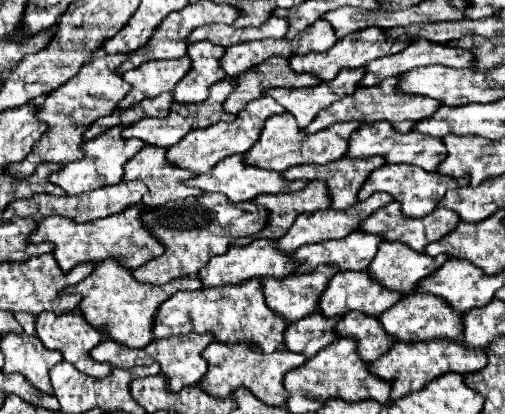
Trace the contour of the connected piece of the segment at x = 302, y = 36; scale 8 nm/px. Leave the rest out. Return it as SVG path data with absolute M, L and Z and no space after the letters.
M317 20L303 32L299 32L291 40L293 54L307 54L307 52L323 52L329 50L331 44L335 44L337 38L333 34L333 28L325 20Z

